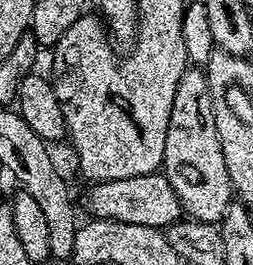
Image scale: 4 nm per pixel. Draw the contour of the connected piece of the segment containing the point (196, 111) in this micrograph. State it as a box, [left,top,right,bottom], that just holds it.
[161,68,234,224]

